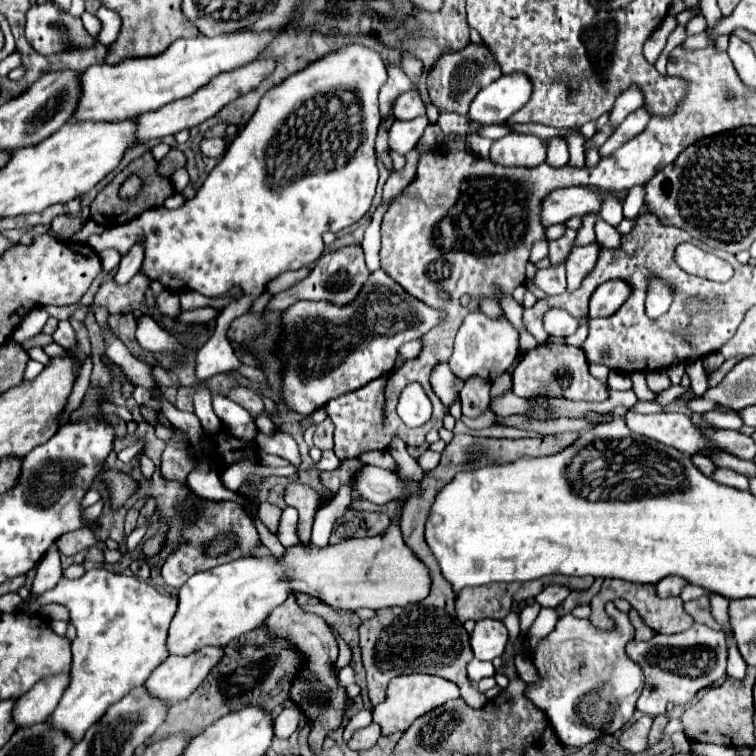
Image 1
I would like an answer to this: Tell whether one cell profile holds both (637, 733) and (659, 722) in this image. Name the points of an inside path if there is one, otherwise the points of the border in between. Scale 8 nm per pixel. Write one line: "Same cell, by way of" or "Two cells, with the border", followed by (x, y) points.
Two cells, with the border (647, 747), (647, 739), (653, 722), (653, 717)

